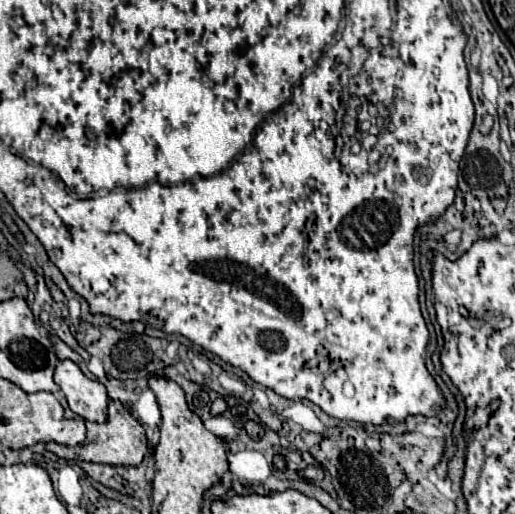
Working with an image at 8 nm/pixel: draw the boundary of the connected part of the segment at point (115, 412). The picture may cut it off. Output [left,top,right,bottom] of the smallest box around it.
[74,400,148,466]

